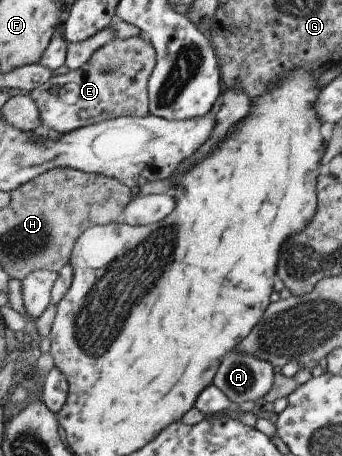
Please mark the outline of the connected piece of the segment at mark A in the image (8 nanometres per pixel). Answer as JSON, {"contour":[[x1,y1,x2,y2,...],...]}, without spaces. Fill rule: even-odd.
{"contour":[[226,353,220,361,211,384,218,387,233,407,242,402,262,400,272,388,273,366,267,362,236,353]]}

